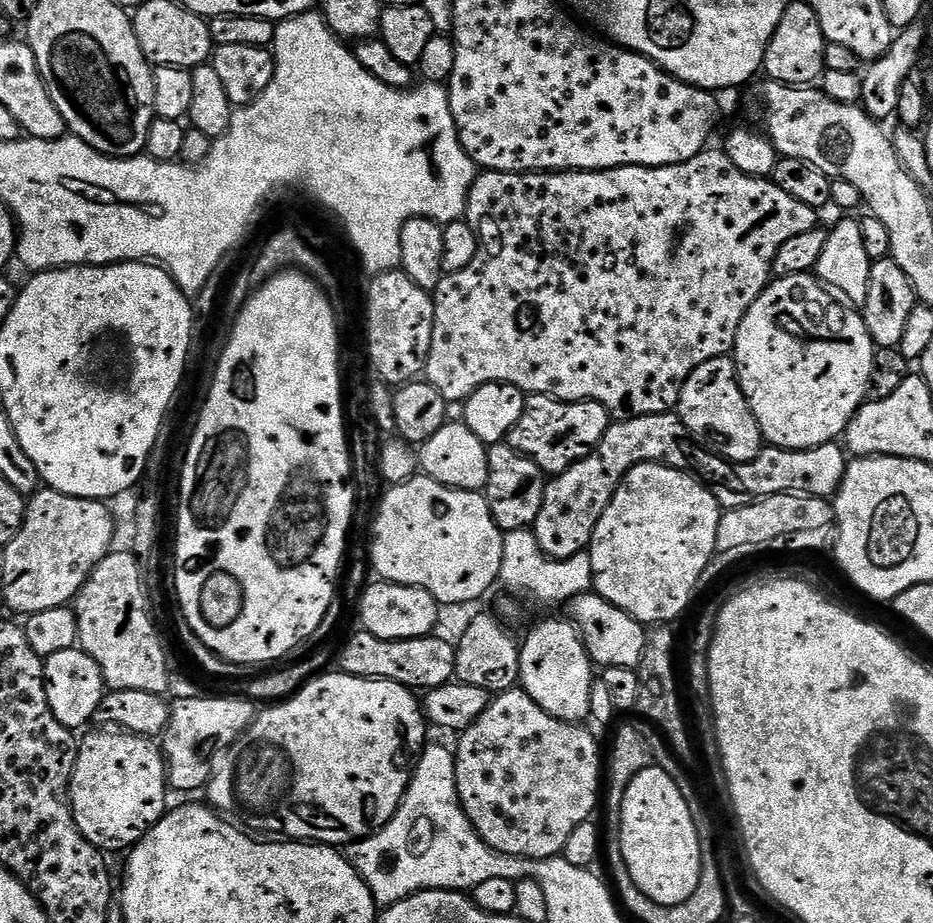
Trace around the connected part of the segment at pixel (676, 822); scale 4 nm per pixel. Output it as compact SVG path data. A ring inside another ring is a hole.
M645 766L633 776L630 786L626 786L626 794L622 798L620 841L622 858L630 870L630 878L636 883L638 890L654 898L654 902L662 906L678 906L689 900L694 890L698 890L698 882L704 869L699 831L684 791L678 786L678 782L674 782L674 778L670 778L670 774L666 774L666 770L658 766Z

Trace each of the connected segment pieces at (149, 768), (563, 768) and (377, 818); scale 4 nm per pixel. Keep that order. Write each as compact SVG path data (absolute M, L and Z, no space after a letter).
M92 730L85 740L81 739L76 754L76 765L72 771L70 799L72 813L78 830L95 847L105 854L125 851L126 846L139 840L164 817L170 785L168 769L164 766L164 753L155 739L133 736L123 730Z
M512 687L489 703L488 709L459 737L460 745L455 745L458 798L466 818L470 818L486 846L507 856L545 860L561 855L566 842L570 842L570 834L582 822L593 819L600 792L602 796L600 748L583 723L568 724L546 714L523 688Z
M339 670L327 672L325 671L323 674L309 680L295 696L290 696L283 702L276 702L265 707L268 709L265 712L263 709L252 721L252 725L245 730L244 735L239 736L232 743L232 747L228 749L223 759L215 765L212 777L208 779L206 789L208 797L206 797L206 800L215 811L221 814L236 811L238 815L244 816L245 822L243 821L243 823L249 829L257 828L257 830L252 829L257 833L277 832L280 835L277 837L287 837L292 842L311 842L333 846L347 846L356 843L357 840L365 840L367 836L380 831L390 823L392 815L398 810L401 798L406 794L408 783L412 780L416 762L420 759L420 754L426 747L426 739L424 740L426 717L421 701L413 689L402 686L398 682L367 680L361 676L351 676Z

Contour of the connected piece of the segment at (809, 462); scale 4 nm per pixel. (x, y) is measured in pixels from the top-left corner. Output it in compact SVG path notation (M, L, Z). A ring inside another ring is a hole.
M675 411L659 412L649 416L630 416L617 419L609 423L602 442L586 458L574 462L564 472L555 473L545 483L542 510L538 510L538 518L534 531L538 538L538 546L555 560L568 560L574 554L585 551L591 545L592 535L598 526L598 518L606 514L606 506L610 506L612 495L618 490L620 480L639 464L665 464L671 468L681 468L684 472L691 472L697 480L702 481L714 494L721 509L741 508L750 506L755 500L765 500L777 494L794 494L795 496L835 497L840 489L842 478L846 474L850 460L845 449L839 443L823 444L817 448L778 448L765 447L753 460L745 464L734 464L709 452L703 444L697 442L691 435L686 434L684 424Z

